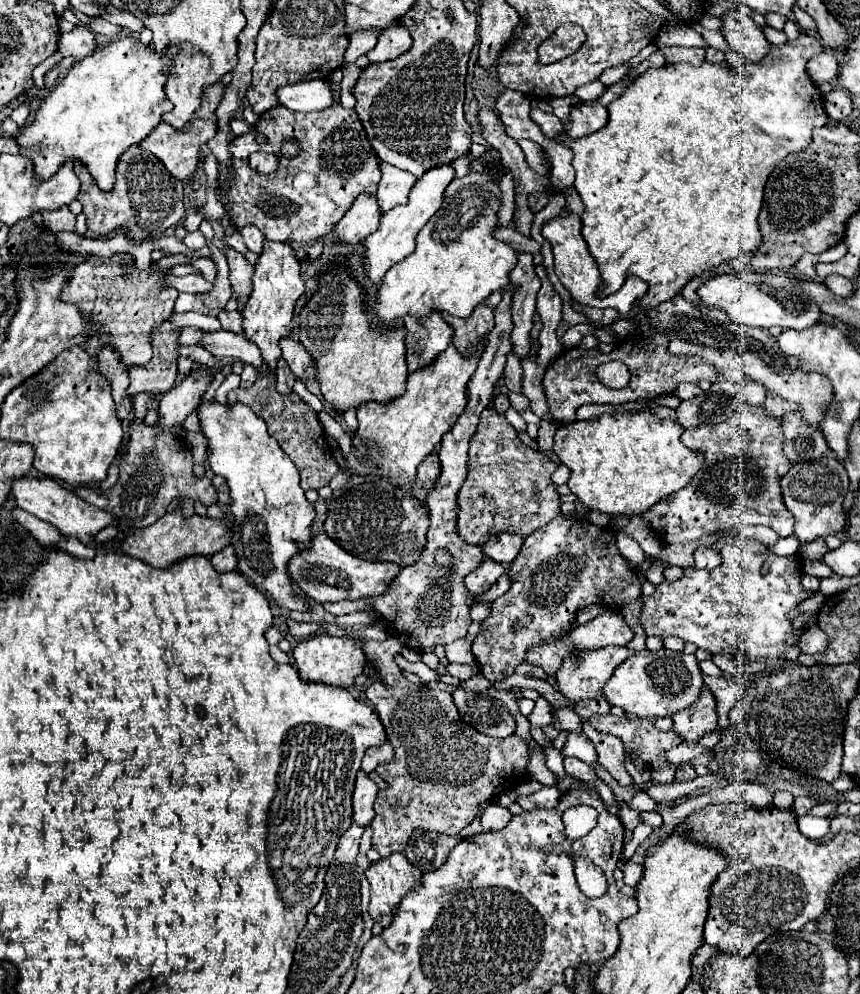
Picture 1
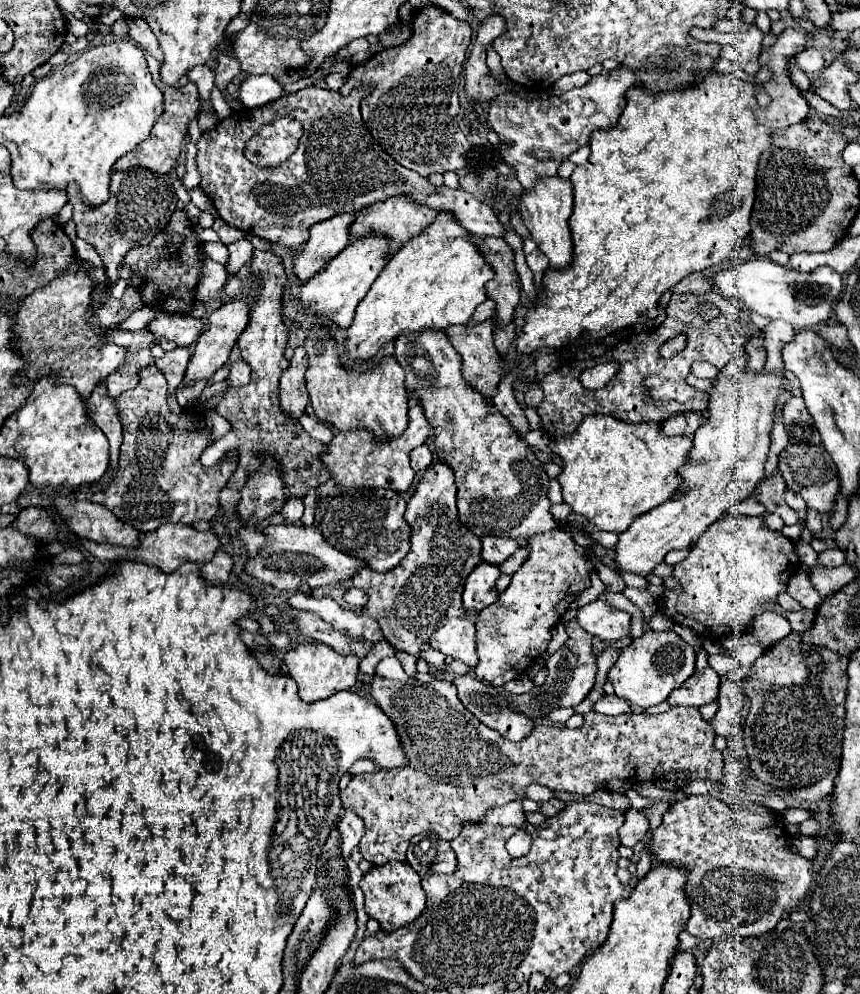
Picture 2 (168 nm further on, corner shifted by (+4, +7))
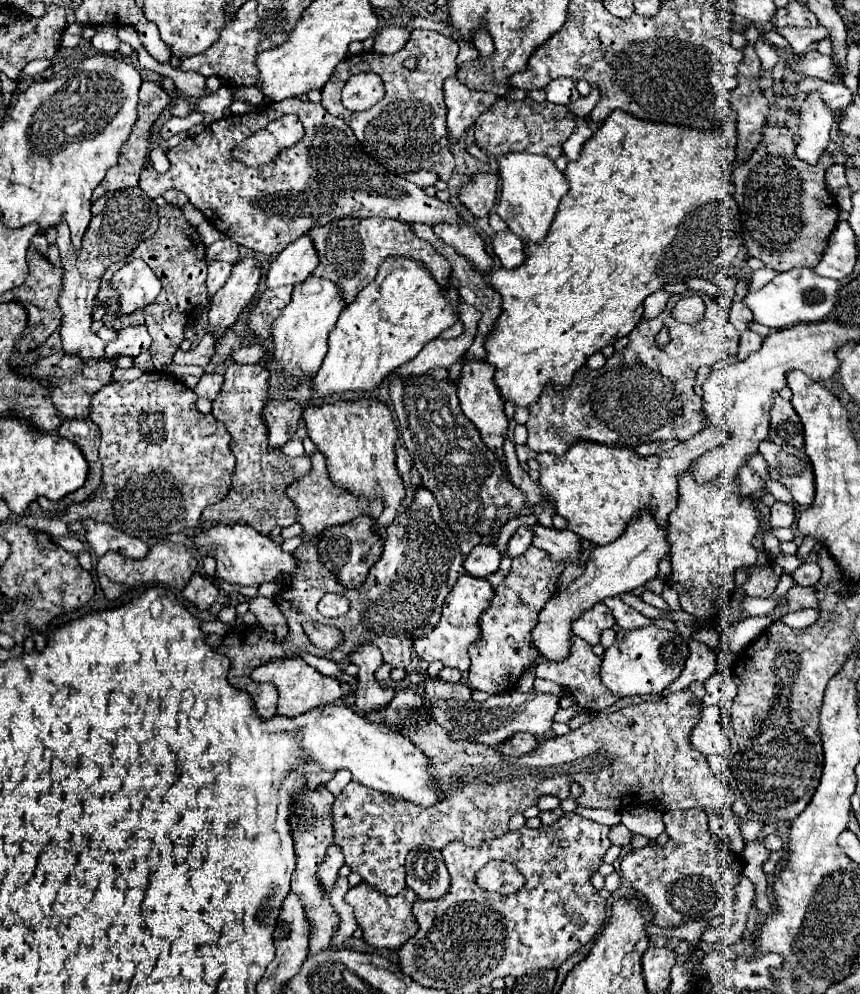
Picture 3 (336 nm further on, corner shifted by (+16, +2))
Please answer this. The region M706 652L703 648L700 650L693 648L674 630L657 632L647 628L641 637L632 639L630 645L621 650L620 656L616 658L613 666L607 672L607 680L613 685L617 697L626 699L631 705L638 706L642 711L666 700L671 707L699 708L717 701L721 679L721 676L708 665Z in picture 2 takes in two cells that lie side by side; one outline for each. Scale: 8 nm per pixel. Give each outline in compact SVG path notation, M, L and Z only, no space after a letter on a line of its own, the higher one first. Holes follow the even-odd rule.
M647 628L641 637L632 639L630 645L621 650L620 656L607 672L607 680L613 685L617 697L626 699L631 705L644 711L668 700L672 691L691 678L697 652L674 630L657 632Z
M703 648L698 650L691 678L668 697L667 702L671 707L699 708L717 701L721 676L708 665L706 652Z

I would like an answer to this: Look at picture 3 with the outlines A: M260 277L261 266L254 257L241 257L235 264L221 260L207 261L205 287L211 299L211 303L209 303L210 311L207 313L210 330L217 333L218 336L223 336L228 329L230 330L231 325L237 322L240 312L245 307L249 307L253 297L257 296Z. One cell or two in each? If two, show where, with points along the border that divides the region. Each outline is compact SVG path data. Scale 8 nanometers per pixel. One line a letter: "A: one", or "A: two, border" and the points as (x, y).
A: two, border (233, 264), (223, 286), (210, 298)

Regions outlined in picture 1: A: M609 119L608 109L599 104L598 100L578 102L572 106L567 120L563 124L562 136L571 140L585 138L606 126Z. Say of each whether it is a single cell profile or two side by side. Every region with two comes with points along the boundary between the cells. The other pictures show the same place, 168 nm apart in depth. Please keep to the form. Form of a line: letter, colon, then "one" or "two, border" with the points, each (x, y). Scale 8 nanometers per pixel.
A: one

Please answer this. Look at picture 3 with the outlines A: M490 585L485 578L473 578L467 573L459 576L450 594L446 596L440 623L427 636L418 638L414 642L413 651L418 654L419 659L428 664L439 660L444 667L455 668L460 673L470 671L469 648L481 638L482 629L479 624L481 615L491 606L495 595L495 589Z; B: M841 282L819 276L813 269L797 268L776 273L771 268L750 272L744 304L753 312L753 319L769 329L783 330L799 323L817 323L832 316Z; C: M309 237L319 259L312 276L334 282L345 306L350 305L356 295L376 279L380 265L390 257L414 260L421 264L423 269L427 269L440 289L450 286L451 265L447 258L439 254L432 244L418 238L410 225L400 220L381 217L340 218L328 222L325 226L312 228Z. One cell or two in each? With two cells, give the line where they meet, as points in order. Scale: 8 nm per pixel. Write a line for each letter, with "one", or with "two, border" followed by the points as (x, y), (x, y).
A: one
B: two, border (776, 273), (762, 287), (756, 290), (748, 288)
C: one

